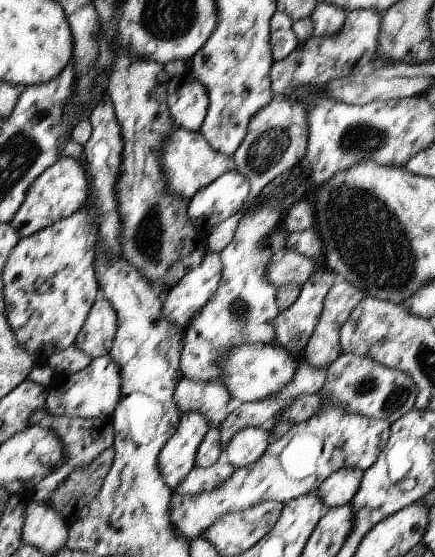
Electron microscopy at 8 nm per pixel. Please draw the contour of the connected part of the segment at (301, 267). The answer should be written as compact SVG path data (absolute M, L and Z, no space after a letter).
M282 225L270 233L272 259L266 265L266 275L276 288L290 283L302 286L320 266L312 257L305 257L288 247L287 237Z

